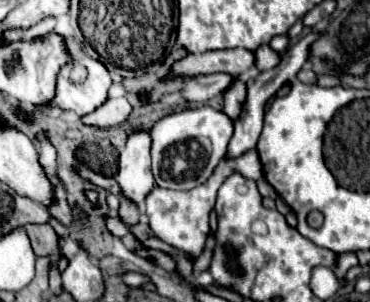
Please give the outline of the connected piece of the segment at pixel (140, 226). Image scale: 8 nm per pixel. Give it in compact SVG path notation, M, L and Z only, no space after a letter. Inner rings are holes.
M135 223L135 225L129 225L129 229L131 229L131 233L133 233L133 237L137 241L145 241L147 237L153 235L153 231L151 231L151 227L147 223Z

